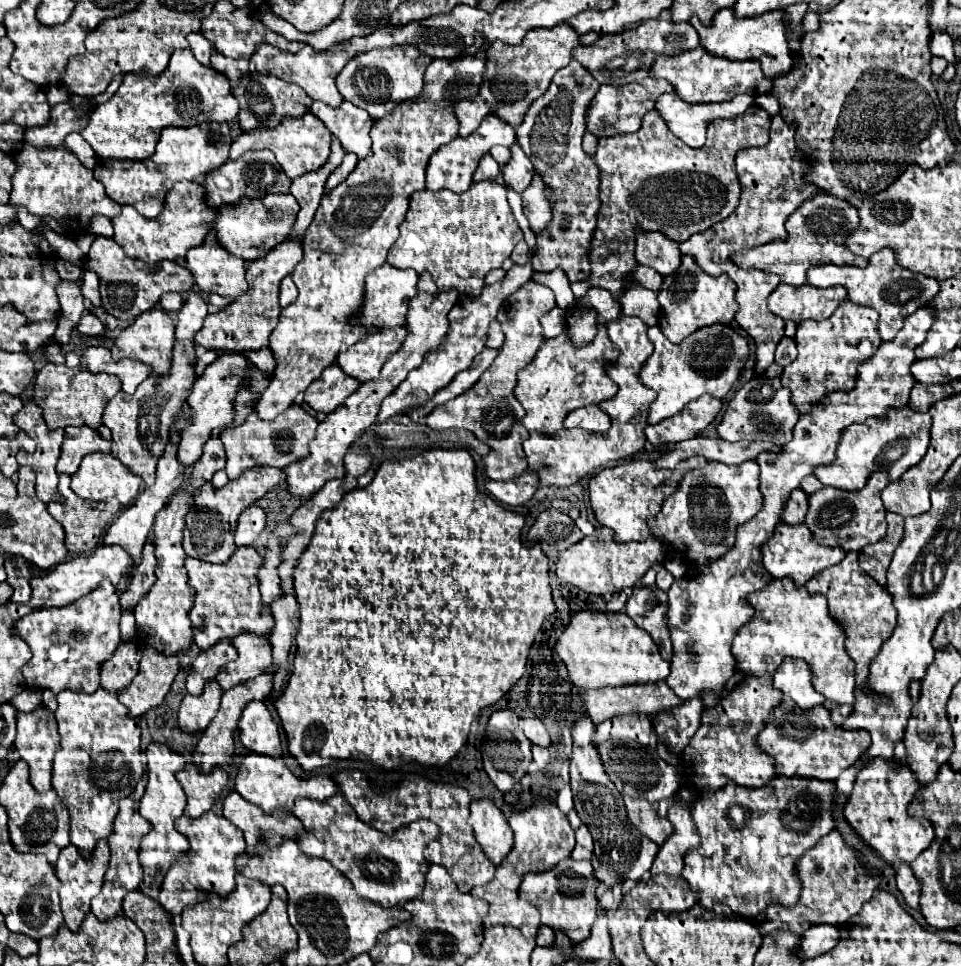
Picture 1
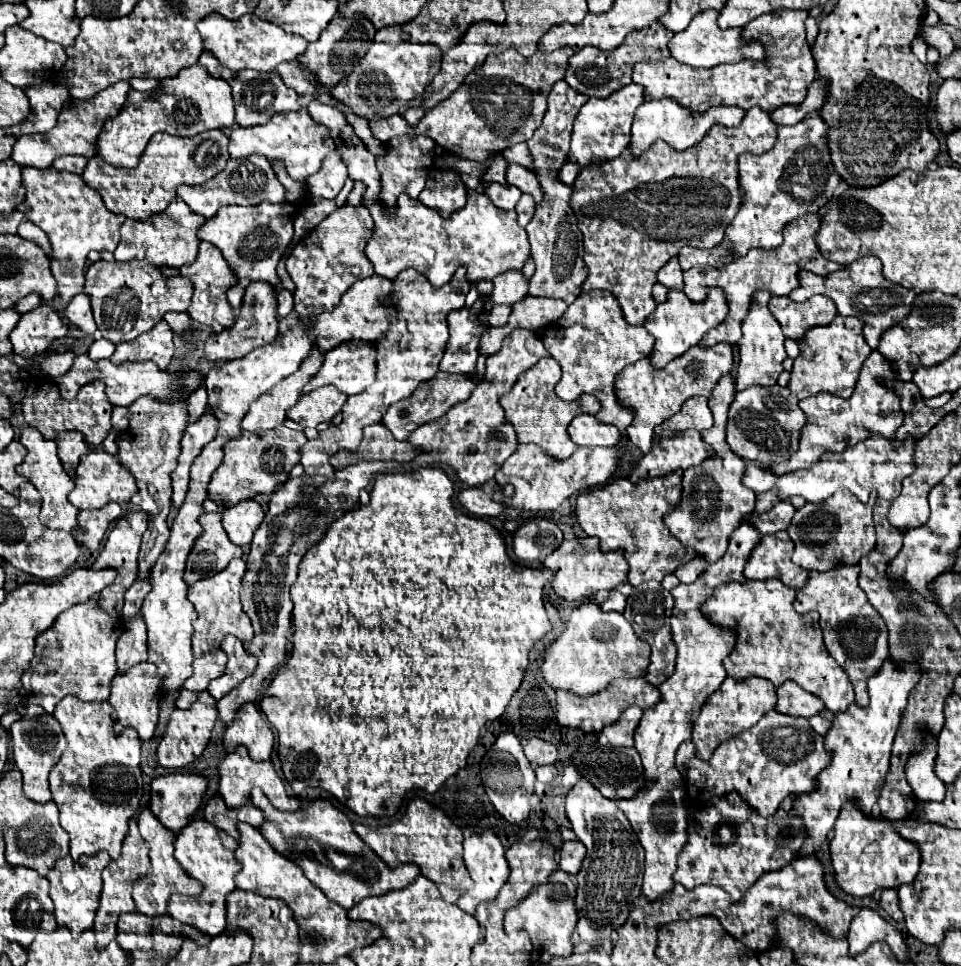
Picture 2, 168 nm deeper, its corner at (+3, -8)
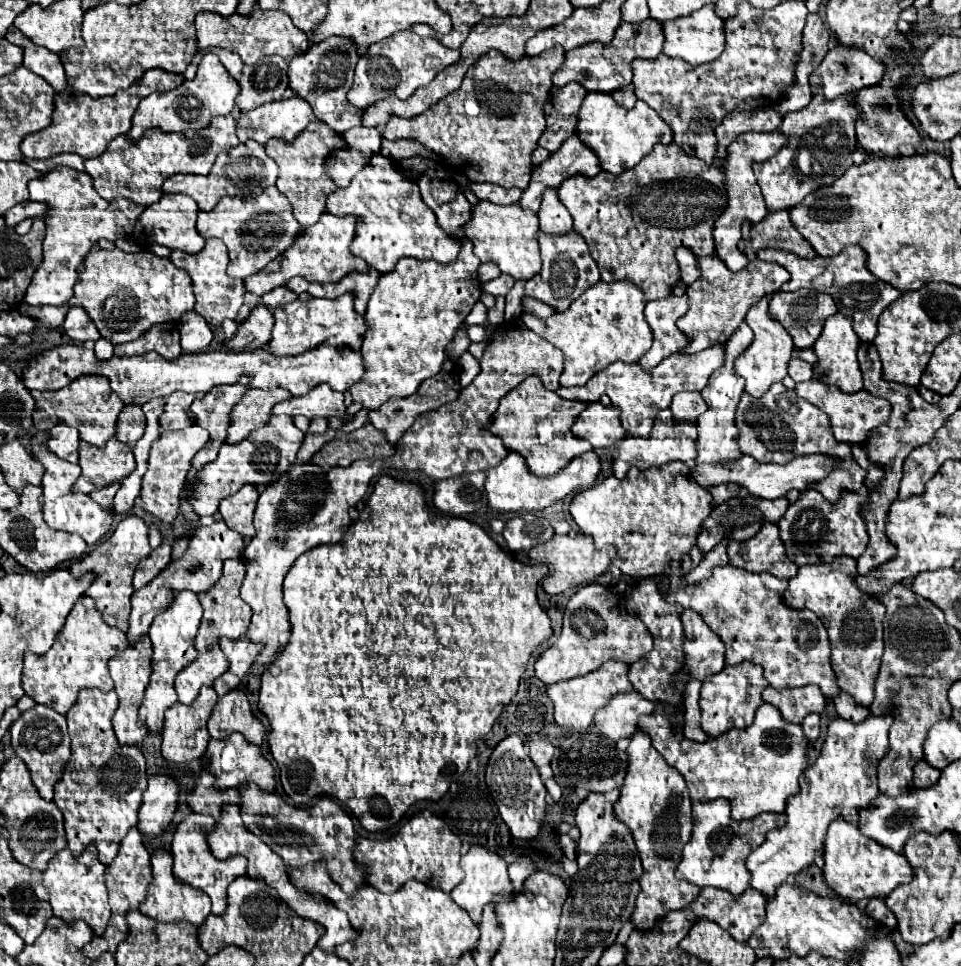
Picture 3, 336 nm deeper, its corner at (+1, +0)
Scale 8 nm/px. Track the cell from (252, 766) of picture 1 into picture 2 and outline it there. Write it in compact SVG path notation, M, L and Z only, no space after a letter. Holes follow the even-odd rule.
M243 746L237 747L234 752L227 754L227 759L219 763L219 795L225 799L227 807L241 807L251 799L253 787L263 788L270 803L281 811L294 812L302 806L302 801L296 797L289 797L285 793L285 784L277 774L271 762L255 762L249 757L247 749Z

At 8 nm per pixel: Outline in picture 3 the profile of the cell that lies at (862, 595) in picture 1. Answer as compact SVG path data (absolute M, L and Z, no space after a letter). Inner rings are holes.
M839 557L831 563L825 565L807 565L799 567L797 575L789 579L789 587L783 593L783 603L791 609L811 609L825 625L831 641L831 665L837 675L837 683L841 691L847 691L855 697L859 705L871 705L873 693L875 693L875 677L879 673L879 663L883 655L883 615L885 607L879 603L875 597L863 593L857 583L855 583L855 573L857 573L857 563L855 559Z

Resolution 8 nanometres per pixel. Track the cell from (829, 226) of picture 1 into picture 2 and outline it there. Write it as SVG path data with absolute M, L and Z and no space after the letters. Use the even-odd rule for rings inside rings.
M809 213L803 215L801 219L795 219L793 223L789 223L783 231L783 245L777 249L751 249L745 257L735 259L733 263L725 265L725 267L693 267L689 271L685 271L685 287L683 291L687 293L689 299L693 301L703 301L705 299L705 287L721 287L725 289L725 297L729 303L729 315L727 319L721 323L721 327L715 327L713 331L709 331L705 335L705 339L701 339L703 347L715 345L719 341L725 343L737 343L741 339L741 321L747 315L749 303L751 303L751 295L757 289L765 289L773 295L789 295L793 289L797 289L799 285L799 271L811 271L817 275L827 275L833 271L841 271L843 265L839 263L829 263L819 247L817 247L817 231L821 227L821 215L819 213Z

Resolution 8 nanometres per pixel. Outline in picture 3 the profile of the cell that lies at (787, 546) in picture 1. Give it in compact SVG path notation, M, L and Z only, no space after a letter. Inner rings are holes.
M765 523L751 539L727 545L729 565L741 567L751 573L771 573L779 579L797 575L797 565L785 555L783 541L775 523Z

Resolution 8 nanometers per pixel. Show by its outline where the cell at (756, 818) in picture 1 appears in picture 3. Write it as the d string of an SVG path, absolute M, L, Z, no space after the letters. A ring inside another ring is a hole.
M717 799L713 803L693 803L693 815L691 841L683 849L681 863L675 871L677 877L699 887L717 887L729 891L735 897L743 895L751 879L745 859L755 847L763 843L765 833L769 831L765 815L737 823L731 819L731 805L727 805L725 799Z

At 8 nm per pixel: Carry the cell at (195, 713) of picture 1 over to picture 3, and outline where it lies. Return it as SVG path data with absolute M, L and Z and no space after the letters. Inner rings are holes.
M203 687L197 695L197 699L191 705L181 705L175 703L171 709L167 709L165 715L165 729L163 729L163 743L161 743L161 753L167 761L175 763L185 763L199 759L209 743L209 731L207 731L207 719L217 703L219 695L215 693L213 687Z

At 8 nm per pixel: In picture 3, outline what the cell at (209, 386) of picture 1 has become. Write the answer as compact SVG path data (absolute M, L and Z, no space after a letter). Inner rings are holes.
M189 425L181 431L161 431L161 435L153 441L151 455L149 455L149 469L143 475L143 487L141 487L141 501L143 509L151 515L155 515L163 523L173 523L179 513L179 497L187 479L187 473L191 469L191 461L197 455L201 447L205 447L209 435L199 425Z

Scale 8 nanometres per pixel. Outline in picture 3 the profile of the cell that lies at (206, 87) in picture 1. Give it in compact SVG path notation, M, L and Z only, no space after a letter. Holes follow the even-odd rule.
M205 53L199 67L197 67L195 79L191 79L191 81L187 79L179 87L175 87L173 91L153 93L141 101L141 105L133 117L133 127L127 135L131 139L139 139L151 127L157 127L165 133L181 133L187 129L203 129L211 123L213 117L231 113L237 93L239 93L239 83L227 73L227 69L219 61L219 57L213 53Z

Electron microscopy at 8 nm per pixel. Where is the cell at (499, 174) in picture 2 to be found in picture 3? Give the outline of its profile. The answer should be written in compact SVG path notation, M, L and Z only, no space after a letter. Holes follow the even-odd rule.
M553 47L551 51L543 51L543 55L523 57L519 61L507 61L499 51L489 51L467 71L459 91L441 99L439 103L435 103L417 117L411 119L391 117L391 121L381 129L381 133L387 141L399 141L399 139L419 141L427 151L441 157L453 171L467 175L469 181L527 189L533 167L531 155L537 149L541 133L545 131L543 105L549 99L551 75L561 67L563 59L565 59L563 47Z

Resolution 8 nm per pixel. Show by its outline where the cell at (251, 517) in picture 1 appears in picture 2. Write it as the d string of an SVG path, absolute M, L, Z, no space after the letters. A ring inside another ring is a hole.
M247 499L247 501L241 501L223 511L223 527L225 527L231 543L243 547L243 545L251 543L253 533L261 525L263 517L265 517L265 513L263 513L261 505L253 499Z

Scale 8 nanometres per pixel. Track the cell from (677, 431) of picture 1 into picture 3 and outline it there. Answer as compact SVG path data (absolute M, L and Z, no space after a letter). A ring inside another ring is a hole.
M695 391L695 393L679 393L679 395L675 395L669 409L673 411L677 421L695 421L707 409L707 405L705 405L701 393Z

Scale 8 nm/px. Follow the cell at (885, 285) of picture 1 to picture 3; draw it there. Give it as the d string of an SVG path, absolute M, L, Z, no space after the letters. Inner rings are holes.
M855 245L845 247L839 255L833 255L833 257L817 255L813 259L803 259L803 257L797 257L795 253L787 253L783 249L763 249L757 253L757 257L763 261L779 263L781 267L785 267L789 271L791 279L781 287L783 291L797 291L801 287L807 287L813 291L829 293L835 299L839 313L853 319L853 331L865 343L873 341L873 337L877 335L877 317L901 295L901 291L897 291L895 287L891 287L887 283L881 283L875 275L869 273L869 269L865 267L865 255Z

